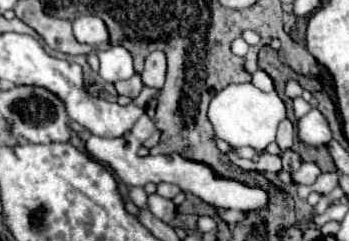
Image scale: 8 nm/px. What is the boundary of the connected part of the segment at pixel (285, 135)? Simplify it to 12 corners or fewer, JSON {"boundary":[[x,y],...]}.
{"boundary":[[288,119],[278,125],[280,151],[292,147],[296,139],[294,125]]}

